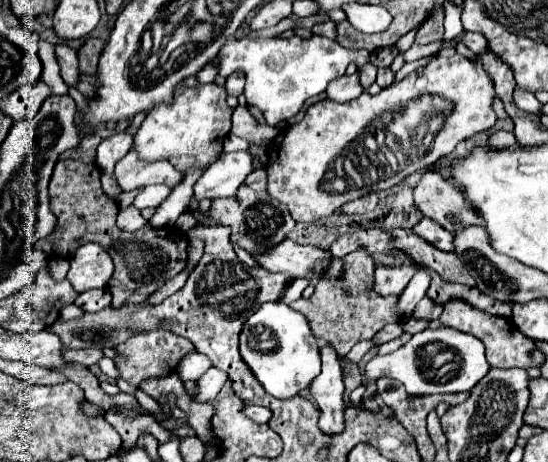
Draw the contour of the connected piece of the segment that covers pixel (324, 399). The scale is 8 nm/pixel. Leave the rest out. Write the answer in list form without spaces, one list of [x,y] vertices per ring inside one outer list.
[[[333,345],[321,347],[321,373],[313,379],[313,385],[309,385],[309,391],[313,399],[317,401],[317,407],[323,411],[319,419],[319,427],[323,433],[339,433],[343,429],[343,377],[341,377],[341,365],[339,357],[333,349]]]

